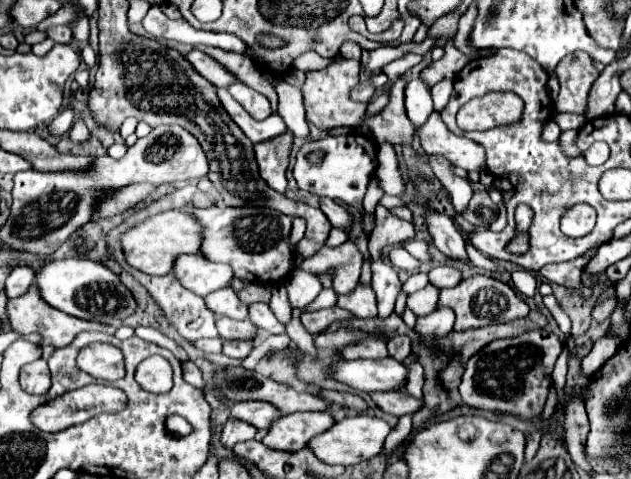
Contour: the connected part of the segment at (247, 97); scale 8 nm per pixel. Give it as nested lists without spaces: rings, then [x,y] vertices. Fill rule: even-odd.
[[[236,81],[236,83],[232,83],[232,85],[228,87],[228,91],[230,91],[230,95],[232,95],[256,121],[262,121],[262,119],[266,119],[268,115],[272,115],[270,101],[268,101],[264,95],[260,95],[258,91],[246,87],[244,83],[238,83],[238,81]]]

